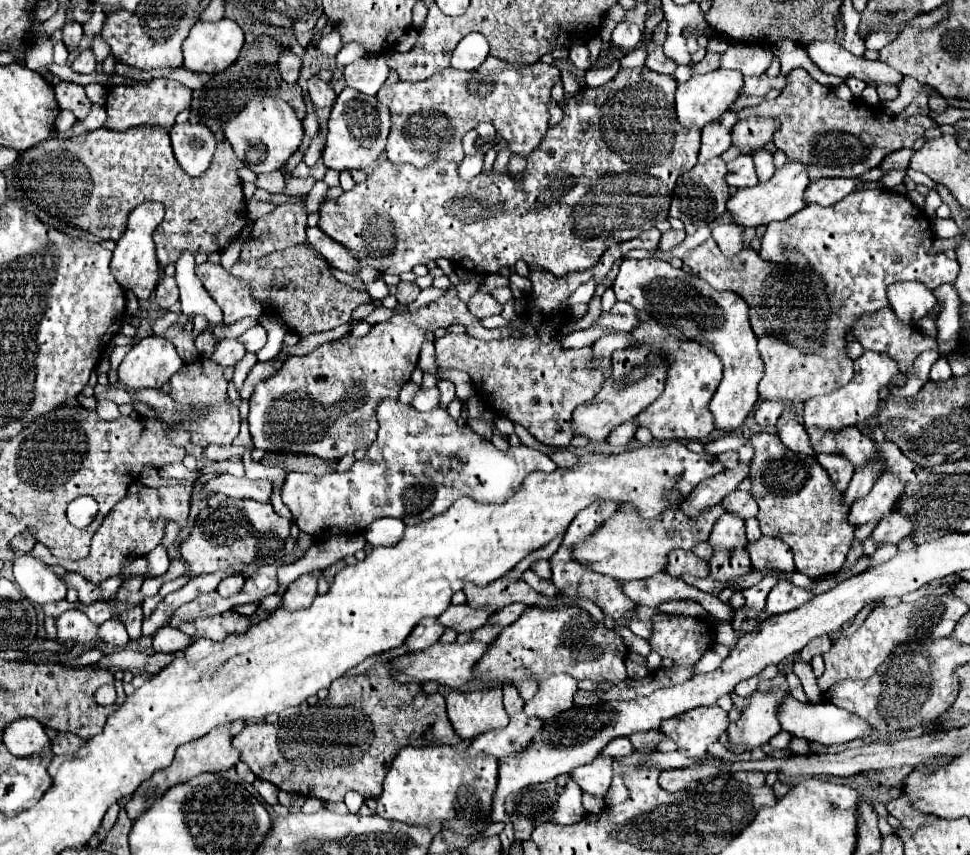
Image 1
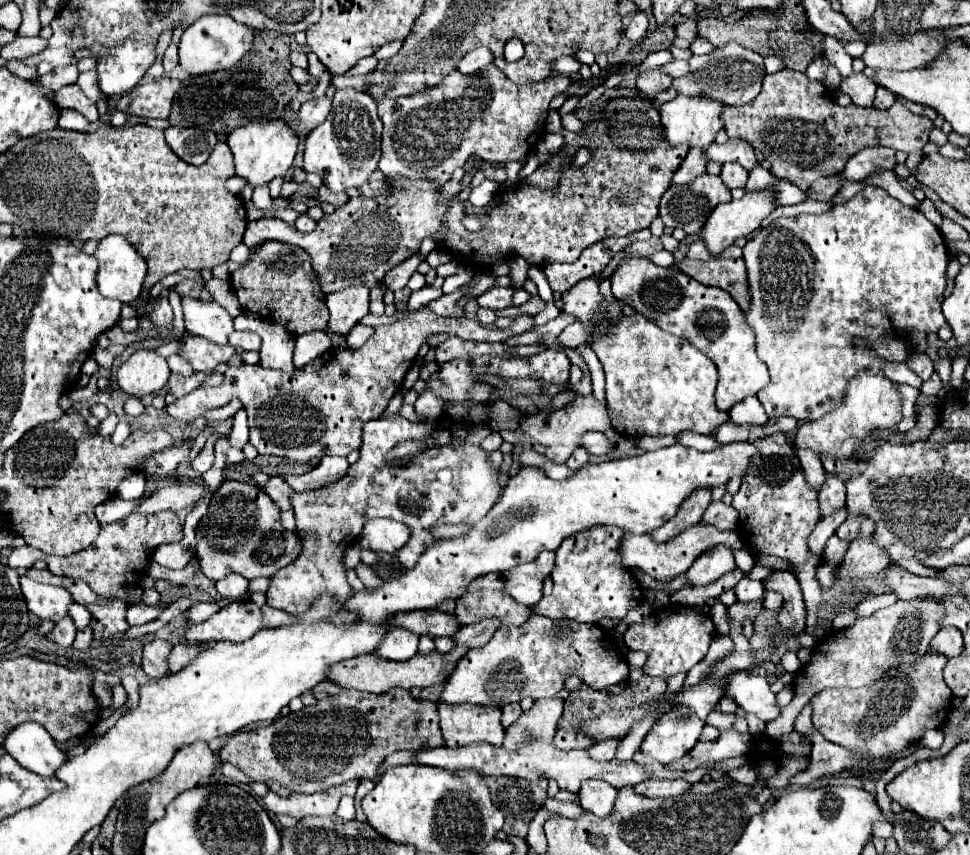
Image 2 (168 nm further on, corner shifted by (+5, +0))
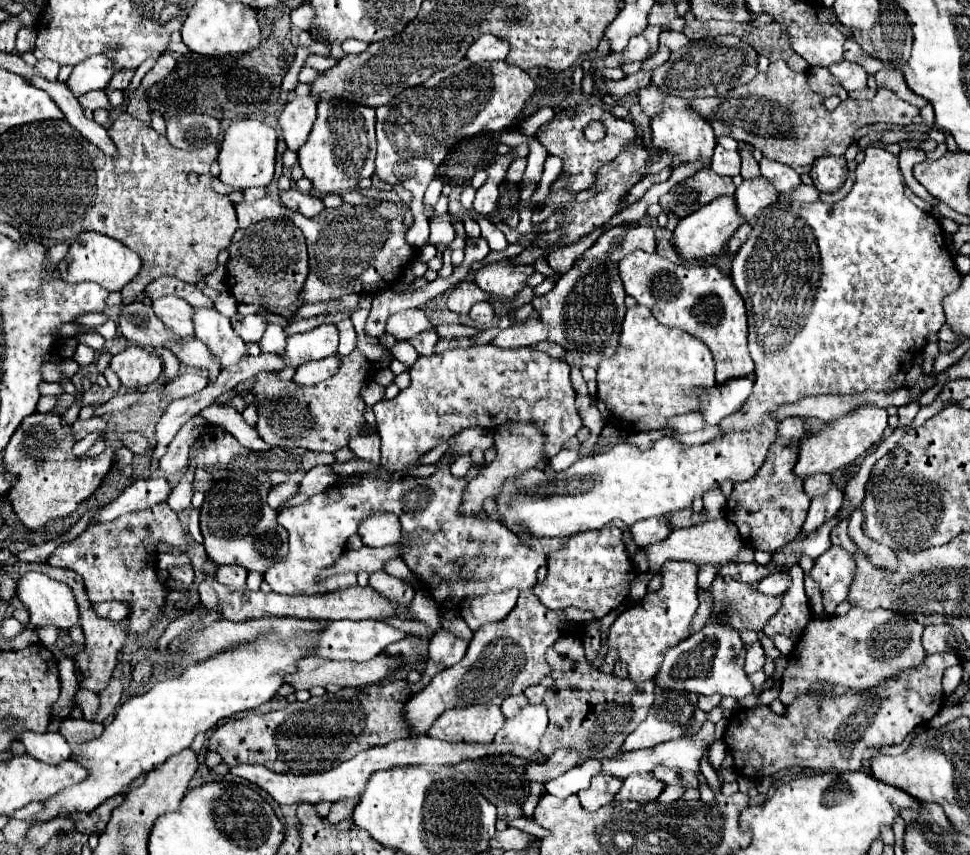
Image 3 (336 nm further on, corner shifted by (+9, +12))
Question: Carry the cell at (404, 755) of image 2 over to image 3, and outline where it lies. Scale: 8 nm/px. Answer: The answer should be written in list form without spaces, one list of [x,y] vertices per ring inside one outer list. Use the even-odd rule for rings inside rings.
[[[355,796],[348,799],[339,800],[337,803],[333,803],[330,813],[325,817],[325,819],[330,821],[330,823],[336,824],[350,818],[358,802],[359,797]]]

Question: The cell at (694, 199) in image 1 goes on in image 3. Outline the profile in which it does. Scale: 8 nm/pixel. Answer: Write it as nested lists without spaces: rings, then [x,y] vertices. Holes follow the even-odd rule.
[[[700,169],[694,177],[672,187],[660,197],[664,211],[674,211],[680,219],[698,211],[702,205],[710,203],[720,195],[732,195],[736,191],[730,177],[720,177],[712,169]]]

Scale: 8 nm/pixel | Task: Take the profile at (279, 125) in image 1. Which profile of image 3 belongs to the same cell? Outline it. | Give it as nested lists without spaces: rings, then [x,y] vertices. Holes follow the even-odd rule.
[[[258,119],[232,121],[220,143],[220,155],[218,155],[220,181],[232,185],[238,191],[244,191],[248,187],[266,187],[274,177],[276,143],[278,143],[276,129],[266,125],[264,121]]]

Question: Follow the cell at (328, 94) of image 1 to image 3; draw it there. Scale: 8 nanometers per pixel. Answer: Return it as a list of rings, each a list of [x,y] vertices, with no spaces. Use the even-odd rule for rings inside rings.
[[[312,95],[296,97],[286,103],[280,115],[280,127],[288,149],[298,151],[298,147],[308,139],[310,129],[316,121],[316,103],[318,99]]]

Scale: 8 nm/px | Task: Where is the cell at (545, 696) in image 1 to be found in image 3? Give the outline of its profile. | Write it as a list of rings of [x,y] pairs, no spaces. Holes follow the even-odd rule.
[[[526,705],[522,711],[506,719],[504,727],[496,733],[494,743],[506,743],[506,745],[524,745],[530,749],[540,747],[540,737],[546,733],[548,727],[548,713],[546,705]]]

